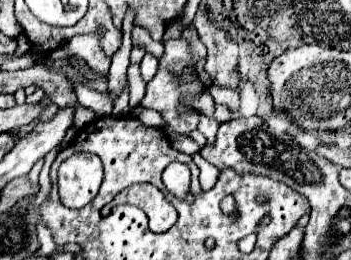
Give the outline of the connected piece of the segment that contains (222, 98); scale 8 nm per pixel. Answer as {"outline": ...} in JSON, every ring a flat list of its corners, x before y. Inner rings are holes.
{"outline":[[211,87,209,91,215,99,215,103,219,105,229,105,229,109,239,109,239,93,231,91,231,89,219,89,219,87]]}

